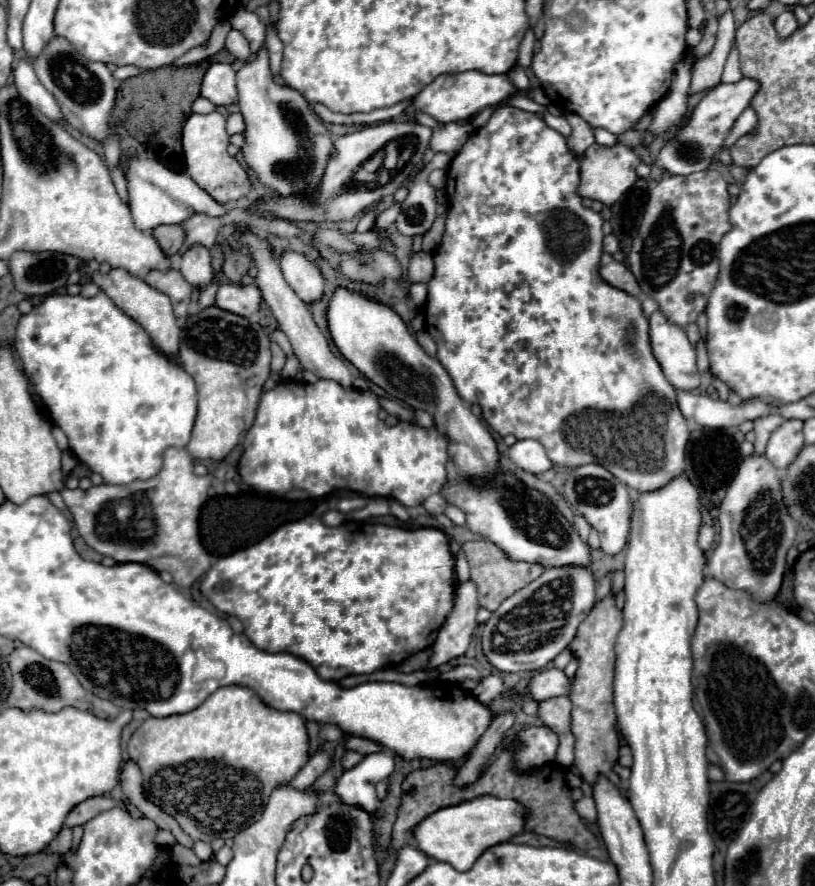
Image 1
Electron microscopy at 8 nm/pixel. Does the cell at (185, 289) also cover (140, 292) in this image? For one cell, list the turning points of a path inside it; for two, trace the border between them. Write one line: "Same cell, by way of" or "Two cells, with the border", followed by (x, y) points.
Two cells, with the border (143, 278), (150, 287), (163, 292), (163, 294), (166, 294), (171, 299), (174, 313), (179, 319)

